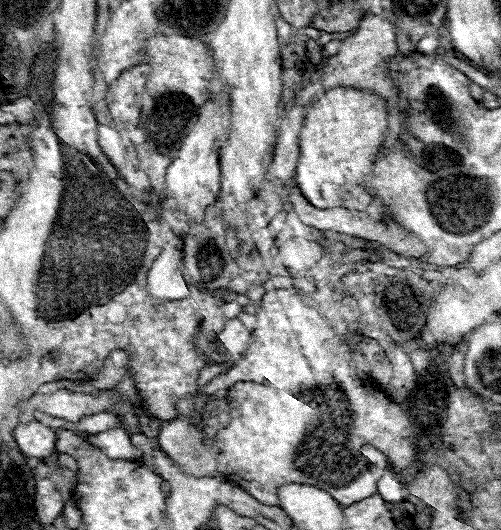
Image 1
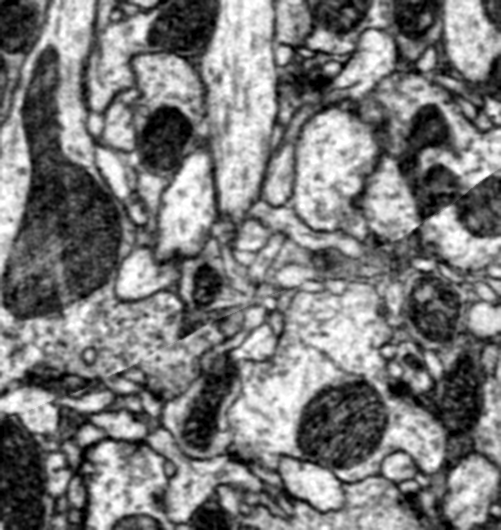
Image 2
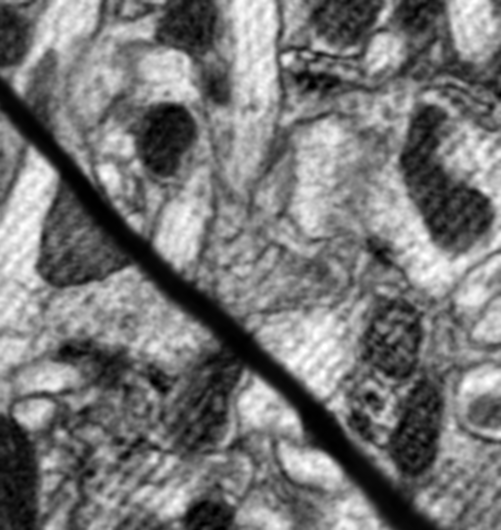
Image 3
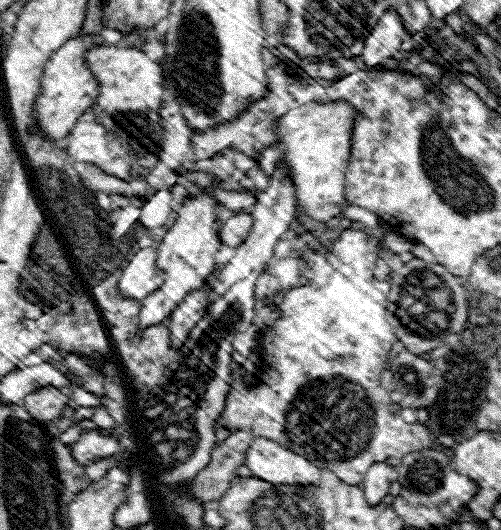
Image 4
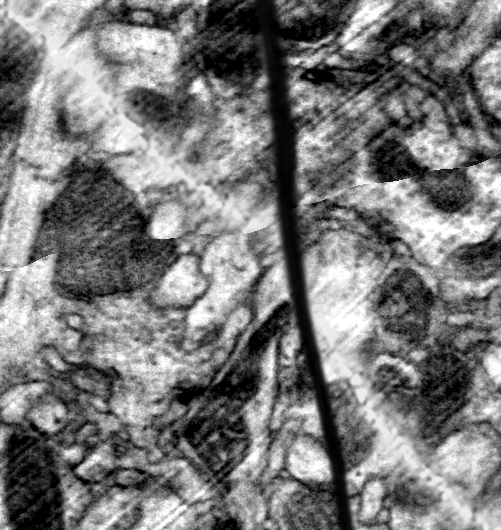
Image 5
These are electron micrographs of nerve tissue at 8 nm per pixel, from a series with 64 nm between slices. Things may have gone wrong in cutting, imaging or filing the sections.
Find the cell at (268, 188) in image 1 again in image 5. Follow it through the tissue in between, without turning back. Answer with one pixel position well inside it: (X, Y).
(270, 238)

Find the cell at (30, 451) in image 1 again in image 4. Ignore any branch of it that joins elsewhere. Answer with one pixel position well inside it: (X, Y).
(45, 405)

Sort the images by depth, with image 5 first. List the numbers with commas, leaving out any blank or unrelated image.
5, 4, 3, 2, 1

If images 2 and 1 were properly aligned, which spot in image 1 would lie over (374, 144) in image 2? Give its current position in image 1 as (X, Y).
(377, 123)

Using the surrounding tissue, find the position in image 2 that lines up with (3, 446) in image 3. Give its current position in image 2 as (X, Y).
(12, 444)

